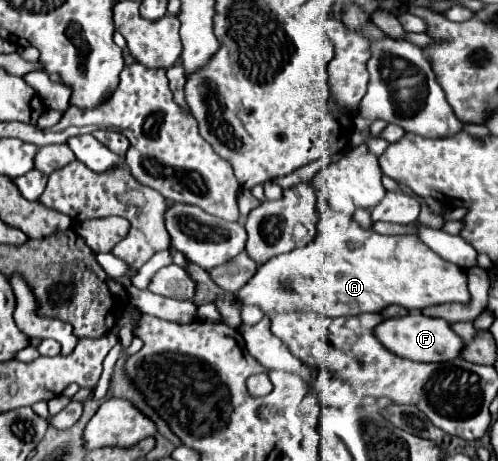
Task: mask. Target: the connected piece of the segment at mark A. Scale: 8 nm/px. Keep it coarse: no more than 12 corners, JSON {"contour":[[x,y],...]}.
{"contour":[[322,213],[236,293],[268,315],[470,303],[416,235]]}

